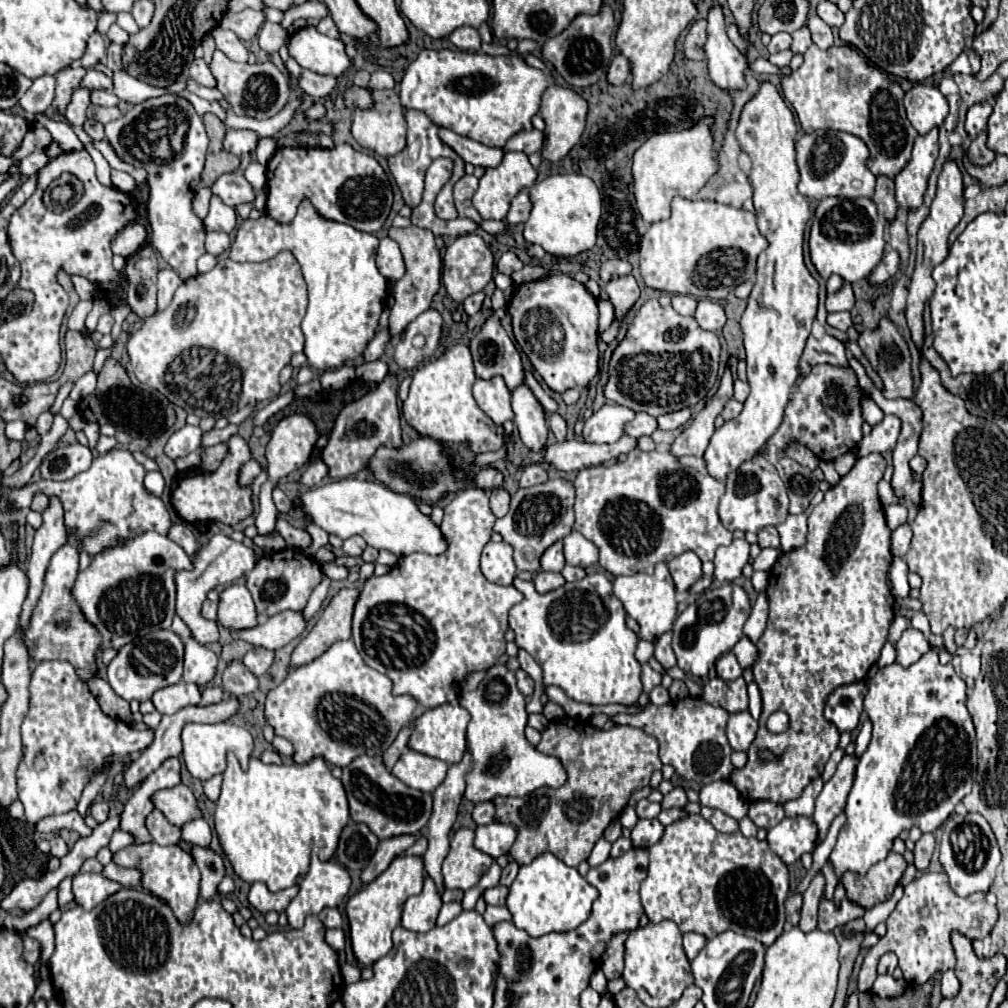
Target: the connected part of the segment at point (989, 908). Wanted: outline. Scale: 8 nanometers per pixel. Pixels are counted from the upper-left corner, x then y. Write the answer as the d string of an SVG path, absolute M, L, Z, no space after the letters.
M926 871L918 875L910 885L904 887L902 899L886 919L886 927L888 927L886 935L864 957L864 963L858 975L858 991L870 991L876 979L878 959L886 951L894 951L898 955L900 969L904 973L906 983L910 985L926 983L936 971L954 969L956 957L950 945L950 933L960 931L960 933L966 933L970 939L984 939L994 927L996 917L998 917L998 911L994 905L988 905L986 893L958 897L950 889L946 881L946 873Z

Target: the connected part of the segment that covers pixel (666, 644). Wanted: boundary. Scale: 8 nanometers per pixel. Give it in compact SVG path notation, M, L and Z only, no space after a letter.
M664 633L662 637L656 639L654 643L654 657L668 669L668 667L674 667L676 665L676 655L670 647L670 641L672 641L672 633Z

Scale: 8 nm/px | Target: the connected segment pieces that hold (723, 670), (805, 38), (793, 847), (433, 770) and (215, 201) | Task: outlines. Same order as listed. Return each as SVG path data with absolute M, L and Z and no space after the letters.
M732 651L724 653L724 655L716 661L716 671L718 671L718 675L720 675L724 681L730 681L730 679L738 679L738 677L742 677L742 667L738 665L736 655L734 655Z
M802 27L802 29L794 31L794 33L792 33L792 37L794 37L794 43L792 43L792 47L790 47L790 51L792 51L792 53L804 53L804 51L812 45L810 31L808 31L806 27Z
M786 817L766 835L770 849L786 865L792 865L796 859L800 859L802 853L812 853L816 839L818 829L812 817L794 817L794 819Z
M406 749L392 767L394 777L398 777L404 785L424 793L432 793L444 781L446 771L446 761L426 757L424 753L414 753L412 749Z
M212 195L210 213L204 219L204 227L206 227L206 231L232 233L236 227L236 211L232 207L228 207L226 203L222 203L222 199L218 195Z

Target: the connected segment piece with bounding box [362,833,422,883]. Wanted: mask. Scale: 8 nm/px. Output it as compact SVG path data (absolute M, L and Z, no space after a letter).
M414 833L414 835L398 835L398 837L390 837L380 841L378 851L374 853L374 857L370 859L368 867L362 871L362 883L370 883L374 881L382 871L388 869L388 865L392 863L394 857L404 855L406 849L410 845L414 845L416 839L420 839L422 833Z

